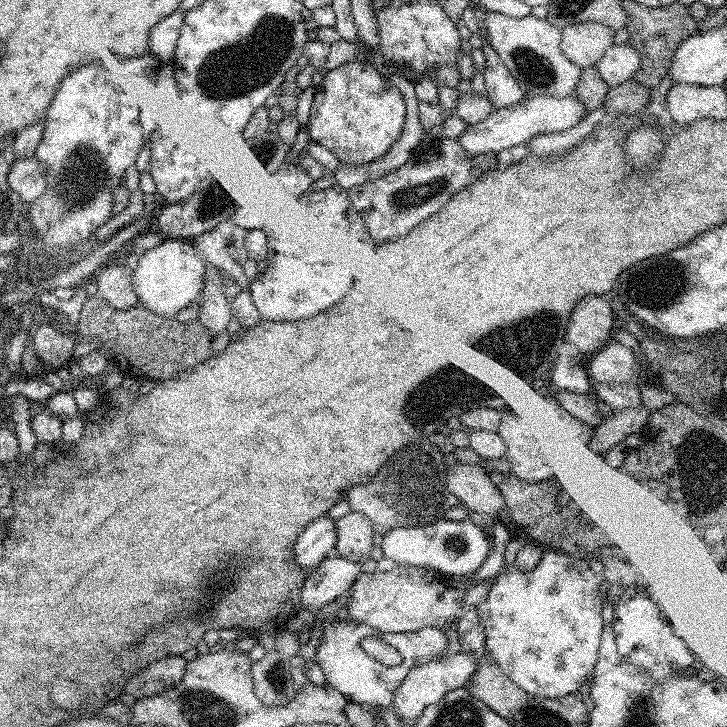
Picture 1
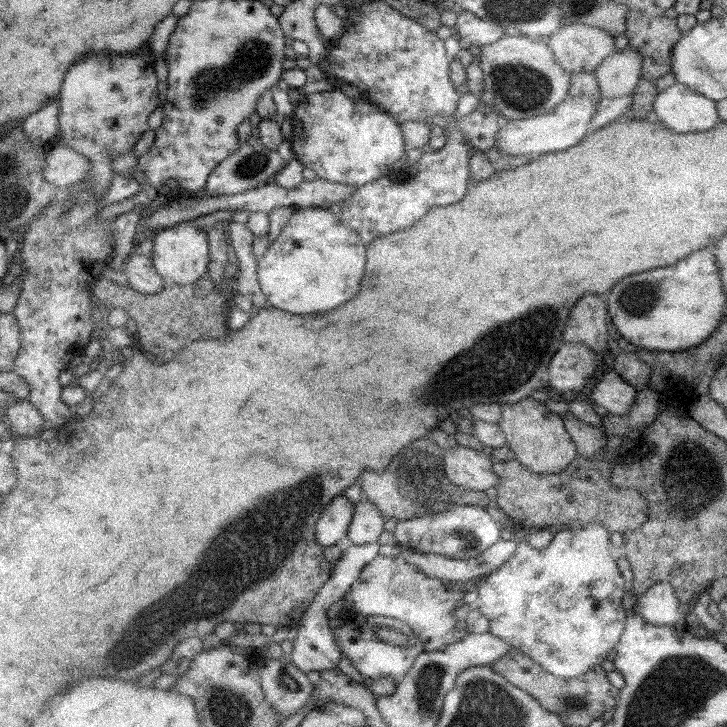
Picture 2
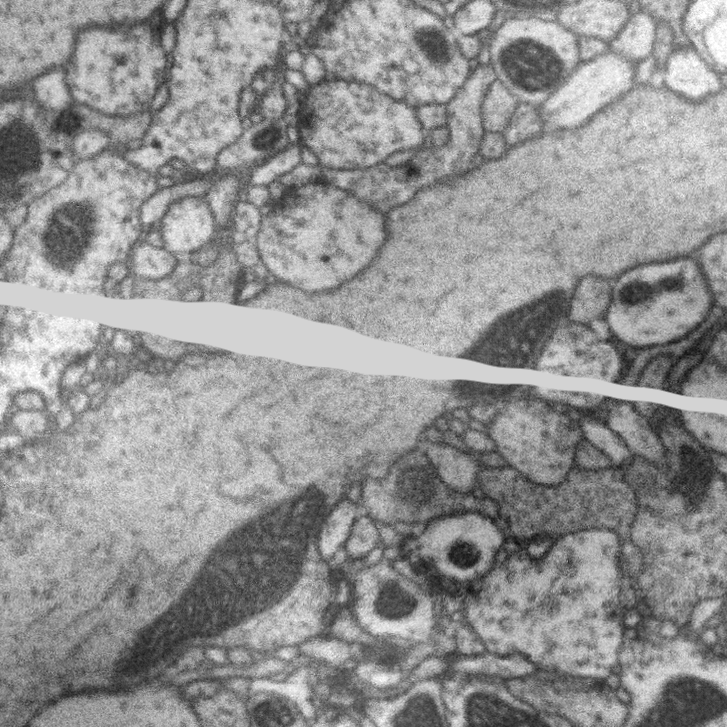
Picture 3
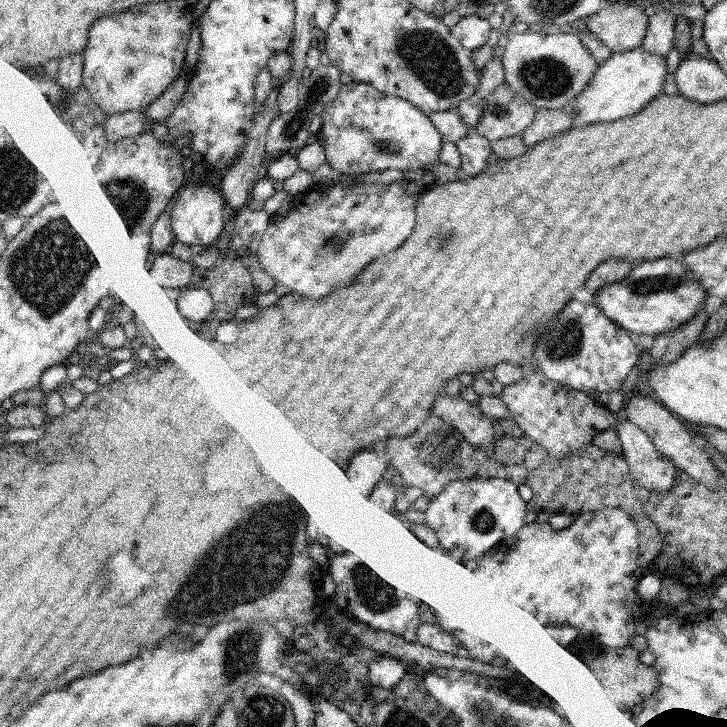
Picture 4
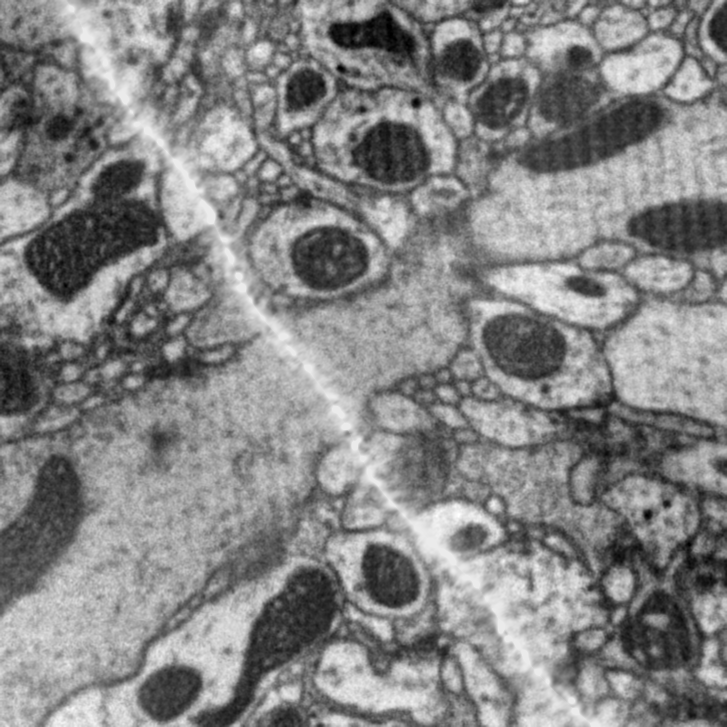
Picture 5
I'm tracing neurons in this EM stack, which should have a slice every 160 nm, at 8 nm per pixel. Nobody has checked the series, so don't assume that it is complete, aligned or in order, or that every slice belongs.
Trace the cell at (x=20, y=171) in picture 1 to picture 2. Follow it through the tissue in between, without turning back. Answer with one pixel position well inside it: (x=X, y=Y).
(x=64, y=166)

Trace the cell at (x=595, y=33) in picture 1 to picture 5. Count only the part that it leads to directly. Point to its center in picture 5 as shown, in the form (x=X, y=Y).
(x=617, y=28)

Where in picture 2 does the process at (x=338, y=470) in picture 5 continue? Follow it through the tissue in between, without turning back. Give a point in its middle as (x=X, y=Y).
(x=333, y=523)

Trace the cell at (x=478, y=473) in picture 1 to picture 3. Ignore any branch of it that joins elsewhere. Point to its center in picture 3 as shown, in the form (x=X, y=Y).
(x=460, y=471)

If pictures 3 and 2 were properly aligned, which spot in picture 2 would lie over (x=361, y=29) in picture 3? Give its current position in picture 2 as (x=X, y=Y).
(x=359, y=42)

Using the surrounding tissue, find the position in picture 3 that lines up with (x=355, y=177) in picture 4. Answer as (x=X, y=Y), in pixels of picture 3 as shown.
(x=345, y=172)

